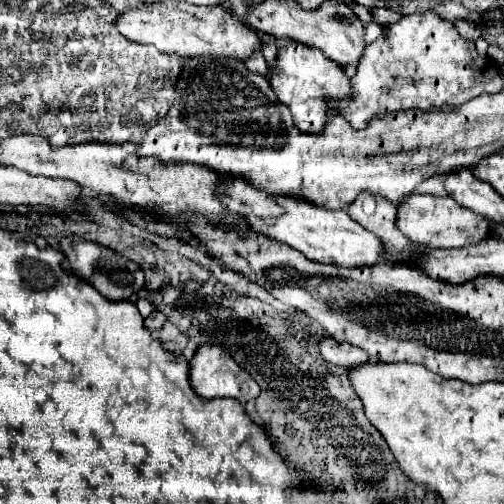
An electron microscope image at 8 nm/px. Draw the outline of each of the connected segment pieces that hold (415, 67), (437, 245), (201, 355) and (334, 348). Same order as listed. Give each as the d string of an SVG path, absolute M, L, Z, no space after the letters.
M429 11L405 15L405 17L401 17L401 21L393 23L393 25L389 25L389 27L383 27L381 37L379 37L377 41L373 41L371 45L365 47L365 53L363 53L363 57L361 57L361 61L359 61L359 67L357 67L355 77L351 79L351 85L353 85L353 89L355 89L355 95L353 95L349 101L343 101L341 107L337 107L337 109L341 111L341 115L343 115L353 127L367 127L367 123L373 121L373 119L381 119L381 117L385 117L385 115L389 115L389 113L399 113L399 111L407 111L407 109L433 109L433 107L439 107L439 105L453 105L453 107L455 107L455 105L463 105L463 103L467 103L467 101L473 99L473 97L479 97L479 95L483 95L483 93L497 93L497 91L503 87L499 65L497 65L493 59L489 59L487 55L479 55L479 53L475 51L475 43L473 43L473 41L463 39L463 37L457 33L457 29L455 29L453 25L449 25L449 21L443 21L441 17L437 17L437 15L429 13Z
M411 193L405 203L397 205L397 229L409 237L413 243L427 245L431 249L451 249L451 247L465 247L477 241L487 239L489 235L489 221L471 209L465 209L453 197L435 197L435 195L419 195Z
M209 343L197 347L193 359L189 361L189 383L201 399L231 397L231 399L245 403L259 395L259 385L255 383L255 379L249 377L249 373L245 373L223 347L209 345Z
M331 337L319 341L319 353L321 353L321 357L327 363L331 363L331 365L343 365L343 367L361 365L361 363L369 361L369 357L367 357L367 353L363 349L353 347L349 343L337 343Z

